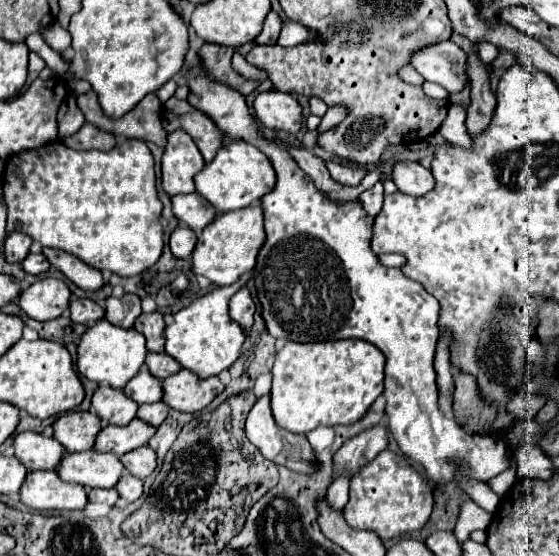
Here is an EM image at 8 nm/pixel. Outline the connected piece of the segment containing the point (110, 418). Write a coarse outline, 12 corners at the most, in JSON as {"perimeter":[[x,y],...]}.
{"perimeter":[[99,385],[91,405],[105,423],[127,425],[139,407],[123,391]]}

